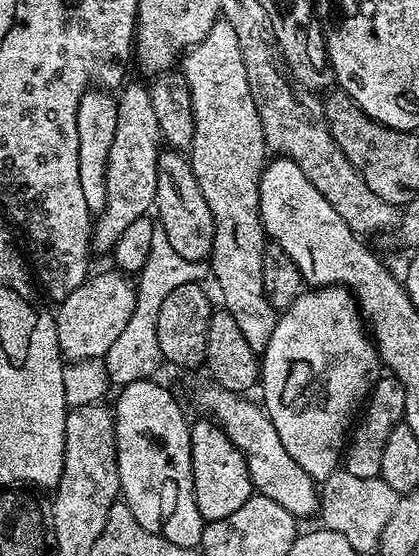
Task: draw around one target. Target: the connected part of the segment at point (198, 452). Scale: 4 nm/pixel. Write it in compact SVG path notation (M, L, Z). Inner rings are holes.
M200 416L190 426L190 456L192 457L192 479L194 480L194 500L198 504L198 512L205 523L222 520L222 516L230 516L246 504L254 491L250 472L246 468L246 460L242 452L230 440L220 423L208 416Z

